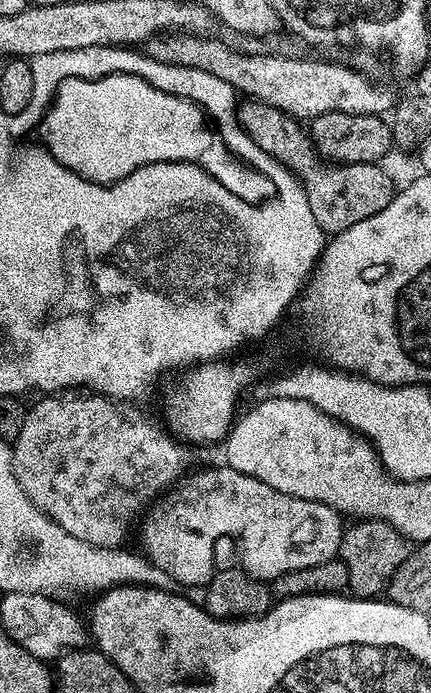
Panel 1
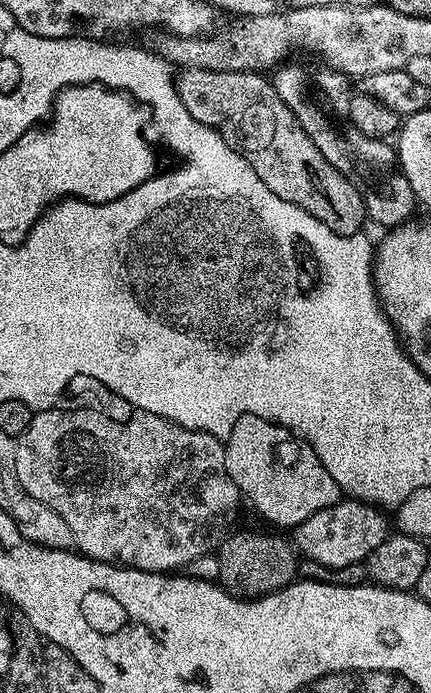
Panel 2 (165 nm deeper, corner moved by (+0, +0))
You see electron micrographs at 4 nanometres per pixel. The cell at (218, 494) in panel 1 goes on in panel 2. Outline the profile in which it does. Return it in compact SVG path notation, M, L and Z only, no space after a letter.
M341 498L337 504L318 510L318 514L310 514L310 518L296 525L294 547L303 559L322 562L322 566L337 568L364 564L370 553L378 550L390 534L389 517L387 520L383 515L387 516L377 505L365 504L355 498Z

